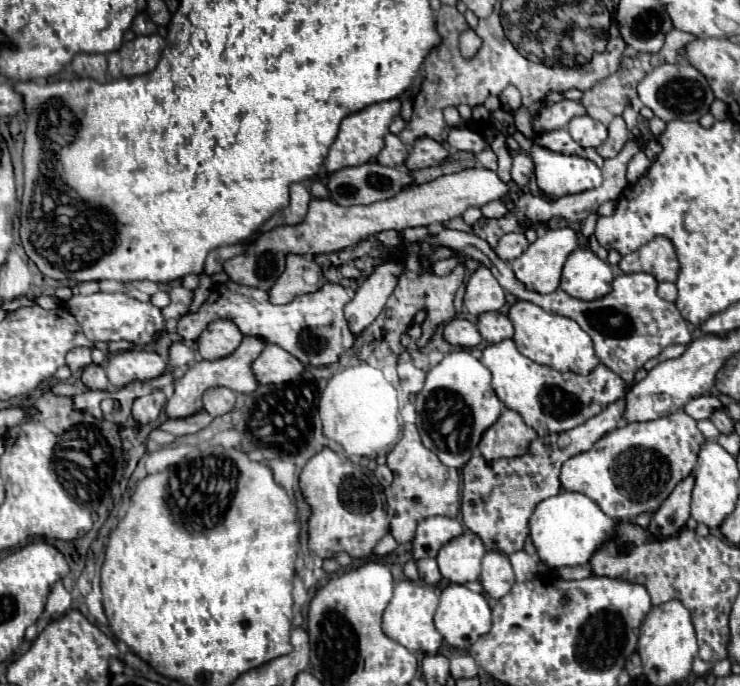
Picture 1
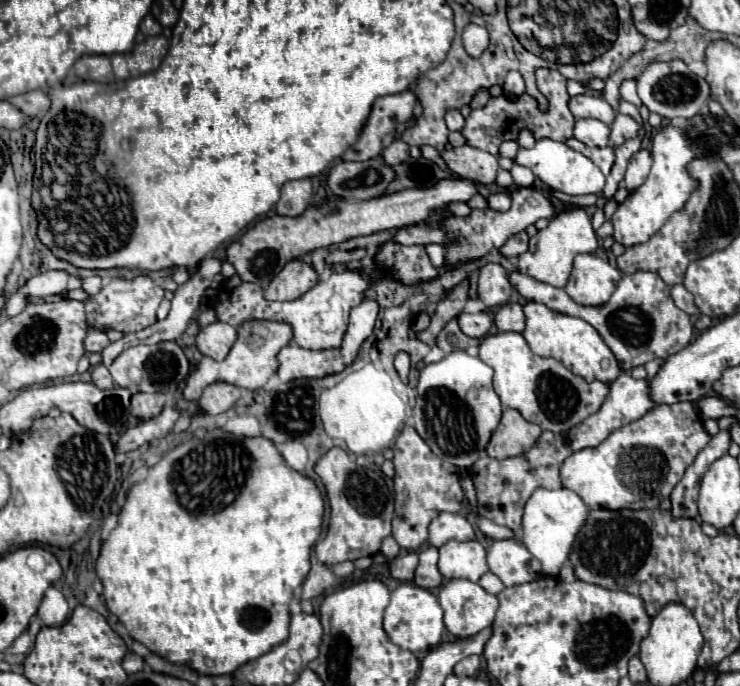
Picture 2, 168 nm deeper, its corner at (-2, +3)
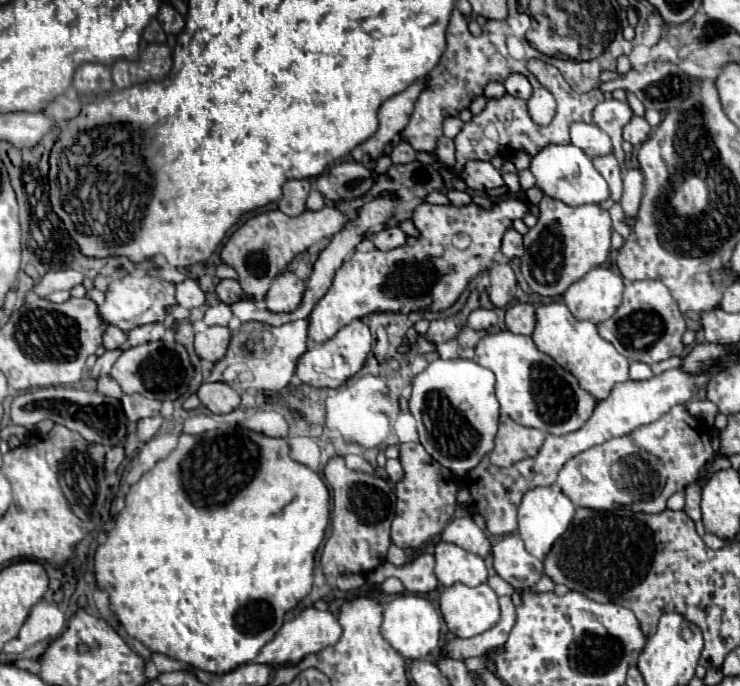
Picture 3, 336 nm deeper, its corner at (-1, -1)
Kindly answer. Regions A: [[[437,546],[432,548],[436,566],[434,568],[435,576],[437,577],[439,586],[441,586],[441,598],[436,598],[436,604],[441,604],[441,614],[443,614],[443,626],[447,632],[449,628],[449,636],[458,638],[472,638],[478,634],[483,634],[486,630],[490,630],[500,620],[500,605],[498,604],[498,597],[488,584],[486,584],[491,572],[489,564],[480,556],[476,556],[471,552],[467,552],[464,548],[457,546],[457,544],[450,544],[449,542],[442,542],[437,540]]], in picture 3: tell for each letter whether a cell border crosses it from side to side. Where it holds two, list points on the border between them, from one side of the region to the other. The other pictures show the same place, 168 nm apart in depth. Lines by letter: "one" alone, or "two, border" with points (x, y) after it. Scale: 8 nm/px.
A: two, border (485, 583), (472, 586), (461, 581), (455, 581), (441, 588)

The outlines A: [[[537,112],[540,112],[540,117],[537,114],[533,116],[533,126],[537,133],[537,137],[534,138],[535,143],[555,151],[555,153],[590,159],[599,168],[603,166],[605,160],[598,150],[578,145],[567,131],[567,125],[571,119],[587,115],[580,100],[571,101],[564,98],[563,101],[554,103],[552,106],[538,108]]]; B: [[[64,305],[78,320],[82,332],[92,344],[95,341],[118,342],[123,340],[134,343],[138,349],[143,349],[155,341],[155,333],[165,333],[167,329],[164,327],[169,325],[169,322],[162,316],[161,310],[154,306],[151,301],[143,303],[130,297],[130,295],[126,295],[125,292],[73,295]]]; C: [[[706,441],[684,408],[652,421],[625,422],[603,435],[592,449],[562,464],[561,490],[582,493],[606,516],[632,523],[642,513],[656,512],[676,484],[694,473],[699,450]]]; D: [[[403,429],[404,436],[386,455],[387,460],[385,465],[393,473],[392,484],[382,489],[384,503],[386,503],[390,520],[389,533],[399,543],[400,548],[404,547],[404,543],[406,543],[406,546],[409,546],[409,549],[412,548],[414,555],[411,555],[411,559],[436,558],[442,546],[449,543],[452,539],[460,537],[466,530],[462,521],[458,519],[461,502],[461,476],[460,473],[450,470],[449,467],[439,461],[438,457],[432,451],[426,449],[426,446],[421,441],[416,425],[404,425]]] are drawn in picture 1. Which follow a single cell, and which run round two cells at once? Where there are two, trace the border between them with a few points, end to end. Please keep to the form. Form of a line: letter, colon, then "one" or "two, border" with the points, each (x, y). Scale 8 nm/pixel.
A: two, border (566, 128), (555, 128), (537, 134)
B: one
C: one
D: two, border (457, 518), (439, 514), (424, 518), (416, 526), (409, 546)

